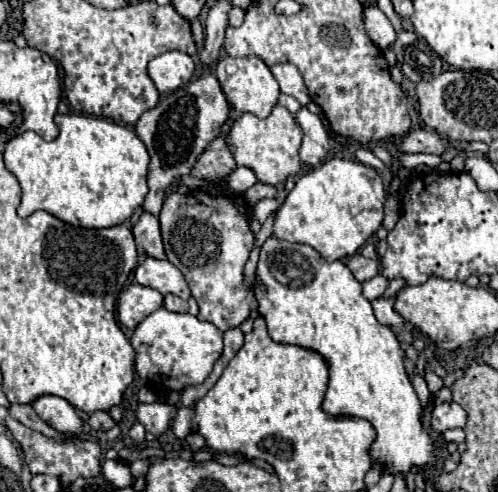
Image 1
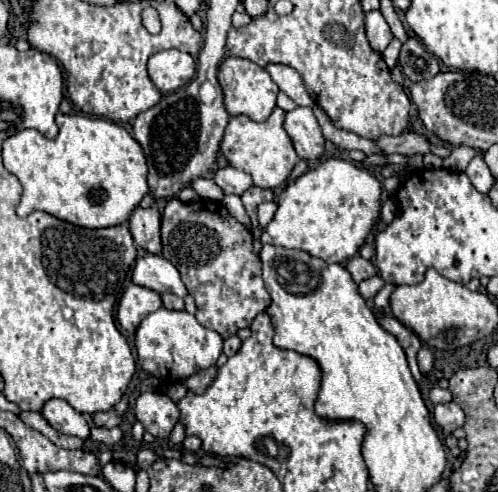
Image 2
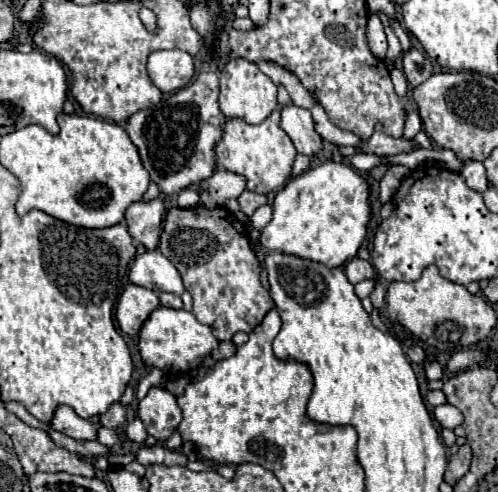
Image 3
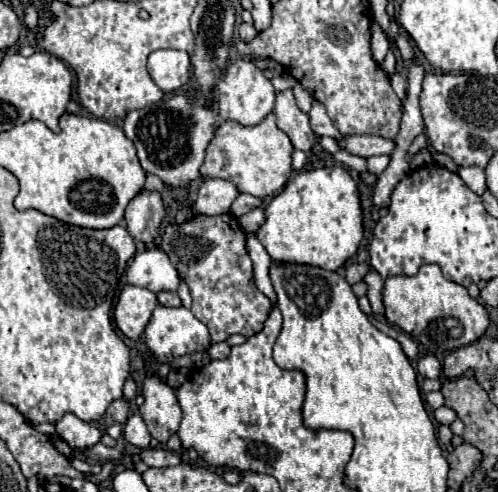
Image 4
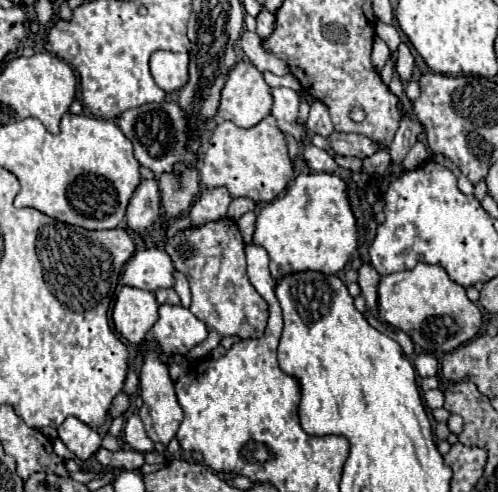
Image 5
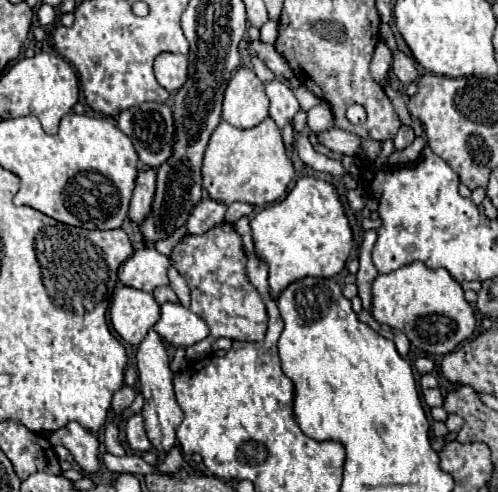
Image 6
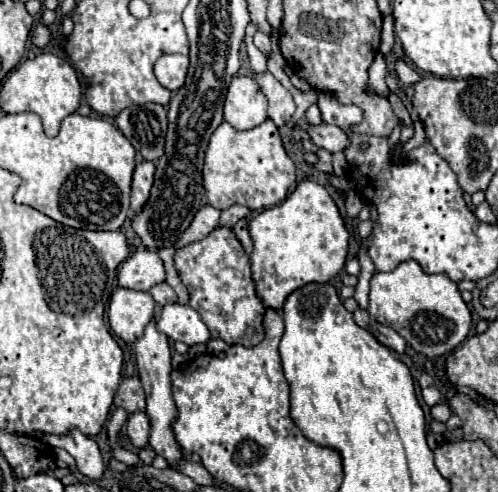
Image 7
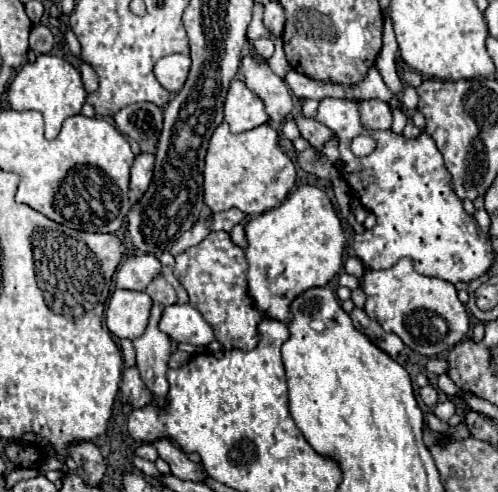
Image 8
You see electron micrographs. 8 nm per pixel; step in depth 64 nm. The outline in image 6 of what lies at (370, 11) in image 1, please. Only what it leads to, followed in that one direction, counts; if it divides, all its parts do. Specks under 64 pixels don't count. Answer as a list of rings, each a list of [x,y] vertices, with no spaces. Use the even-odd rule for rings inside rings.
[[[380,40],[380,42],[376,44],[374,54],[372,54],[370,74],[372,74],[372,78],[374,78],[378,84],[382,84],[382,86],[384,86],[384,76],[386,76],[388,70],[390,70],[390,64],[392,64],[392,52],[390,52],[390,48]]]

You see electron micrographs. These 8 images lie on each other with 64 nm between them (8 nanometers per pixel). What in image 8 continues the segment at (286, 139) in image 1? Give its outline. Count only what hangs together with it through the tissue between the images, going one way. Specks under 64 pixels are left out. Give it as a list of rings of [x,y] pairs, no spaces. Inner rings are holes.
[[[222,122],[214,130],[204,166],[204,202],[214,214],[234,206],[246,214],[262,214],[282,204],[294,182],[296,168],[292,160],[280,150],[278,132],[270,124],[234,134],[230,132],[228,124]]]

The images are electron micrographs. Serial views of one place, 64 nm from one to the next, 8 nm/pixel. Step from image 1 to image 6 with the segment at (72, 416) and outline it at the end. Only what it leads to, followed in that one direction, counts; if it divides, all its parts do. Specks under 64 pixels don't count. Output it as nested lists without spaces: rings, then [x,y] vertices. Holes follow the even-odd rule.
[[[68,422],[64,428],[56,430],[52,434],[50,442],[66,446],[84,472],[92,474],[98,470],[98,466],[100,466],[100,458],[98,458],[100,442],[92,432],[82,428],[78,422]]]

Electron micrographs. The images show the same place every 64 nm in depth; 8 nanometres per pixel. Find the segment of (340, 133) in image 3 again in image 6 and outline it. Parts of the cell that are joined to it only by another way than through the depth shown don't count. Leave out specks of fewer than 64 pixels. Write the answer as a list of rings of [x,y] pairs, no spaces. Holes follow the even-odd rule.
[[[318,104],[308,110],[308,128],[316,134],[326,132],[332,128],[332,112],[326,108],[326,104]]]

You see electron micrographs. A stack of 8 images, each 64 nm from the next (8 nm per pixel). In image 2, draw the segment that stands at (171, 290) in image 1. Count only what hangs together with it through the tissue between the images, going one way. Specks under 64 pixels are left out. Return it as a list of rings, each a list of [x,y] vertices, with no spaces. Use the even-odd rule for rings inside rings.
[[[146,254],[138,258],[132,268],[132,282],[144,288],[150,288],[158,294],[170,292],[180,298],[188,294],[176,266],[166,258],[162,258],[160,254]]]

